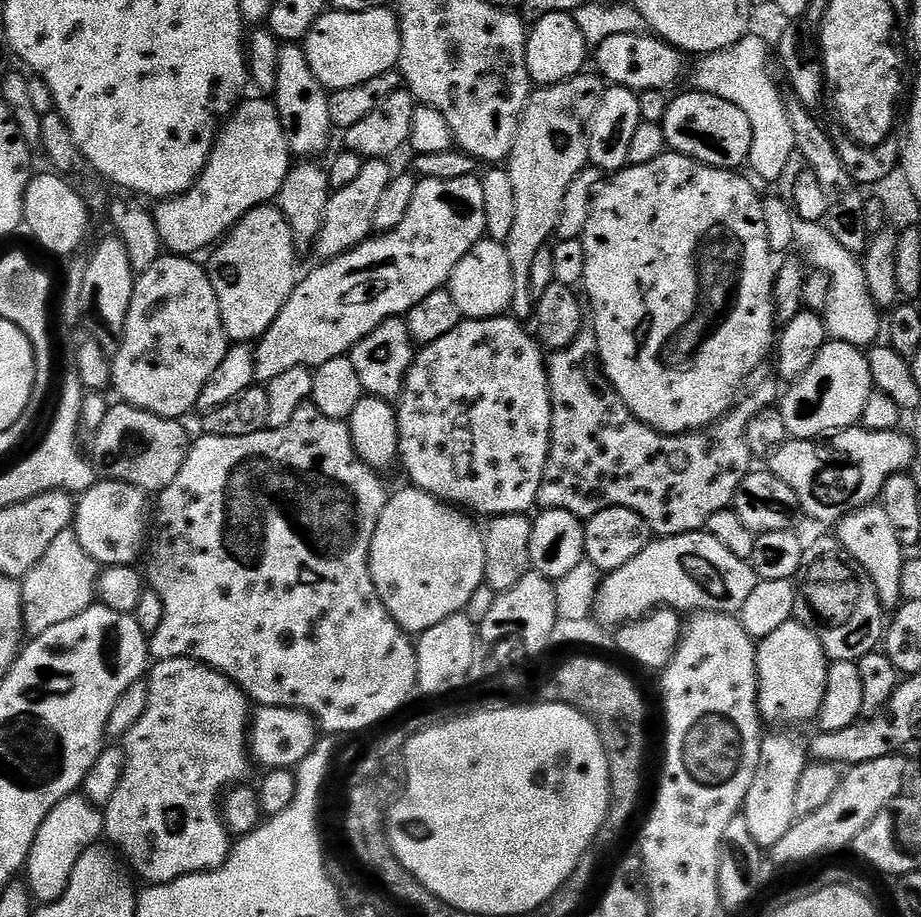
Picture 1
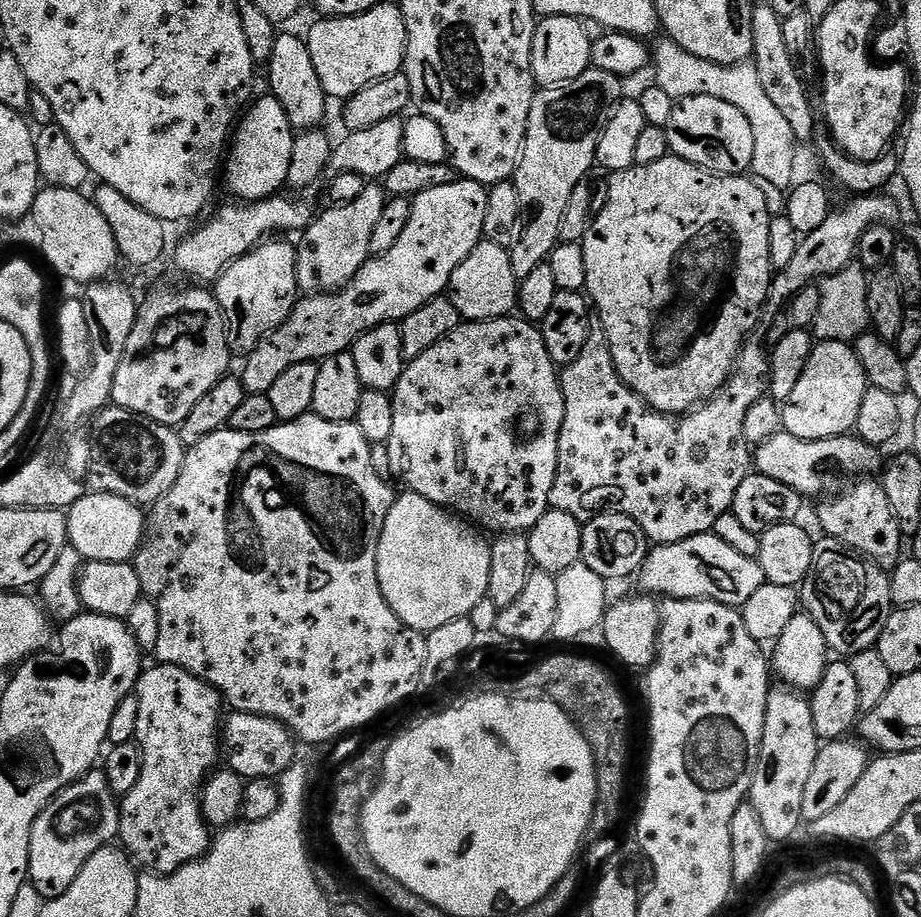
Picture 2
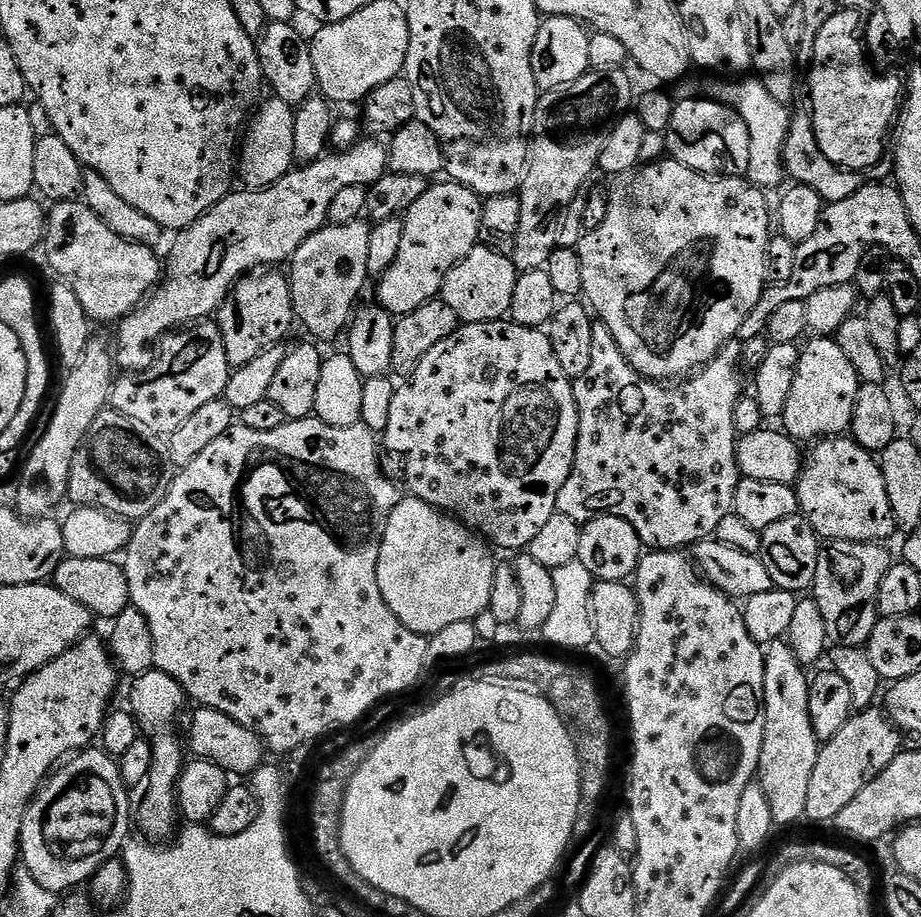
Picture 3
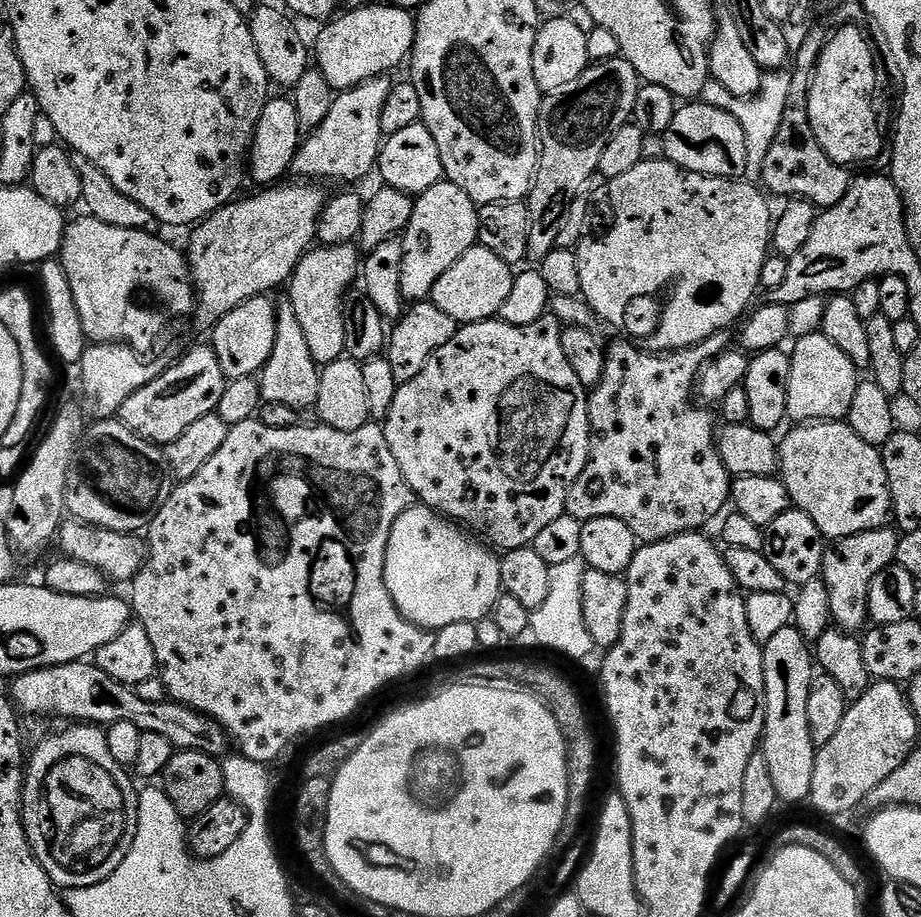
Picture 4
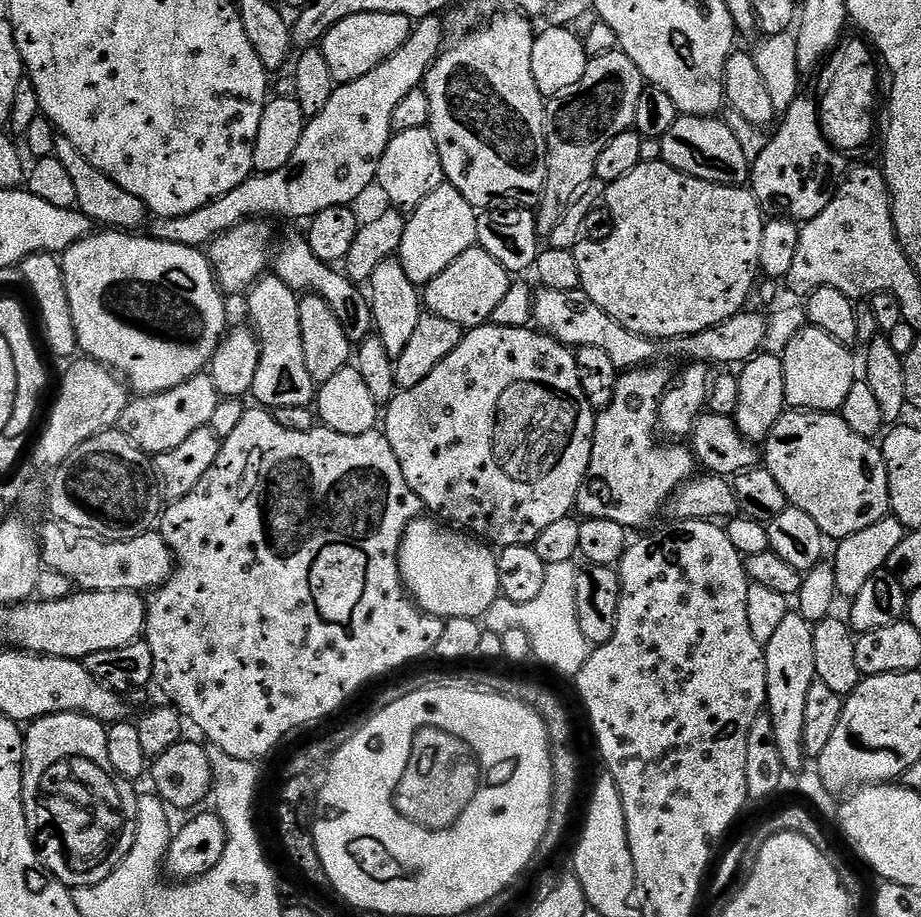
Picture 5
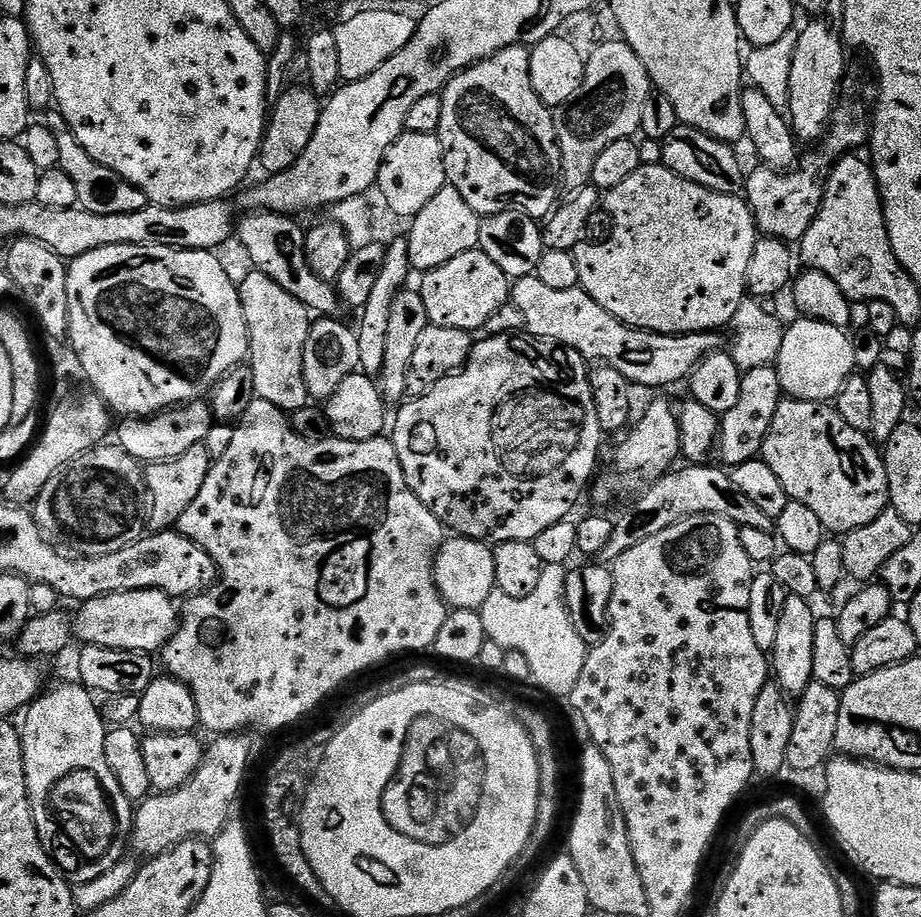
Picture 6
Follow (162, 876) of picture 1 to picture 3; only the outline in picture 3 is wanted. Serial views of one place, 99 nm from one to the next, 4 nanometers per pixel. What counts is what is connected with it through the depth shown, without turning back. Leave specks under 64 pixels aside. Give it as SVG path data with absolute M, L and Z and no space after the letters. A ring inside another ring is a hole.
M155 670L135 677L132 684L132 705L130 711L140 723L140 731L152 742L153 762L150 774L143 789L144 797L138 800L138 828L152 842L168 842L177 831L178 805L176 803L176 784L180 780L180 771L184 769L185 761L172 760L182 752L182 740L176 737L176 719L186 705L186 697L182 686L170 678L170 674Z

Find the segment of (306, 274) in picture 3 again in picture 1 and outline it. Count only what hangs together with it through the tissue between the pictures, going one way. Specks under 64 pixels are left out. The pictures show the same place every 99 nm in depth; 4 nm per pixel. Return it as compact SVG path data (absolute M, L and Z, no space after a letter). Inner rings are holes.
M365 160L357 181L333 191L332 197L328 199L326 218L322 222L322 230L318 234L314 249L315 255L320 255L321 261L338 258L373 235L376 226L374 213L378 210L382 194L386 194L386 186L390 186L394 175L394 169L390 165L388 160Z

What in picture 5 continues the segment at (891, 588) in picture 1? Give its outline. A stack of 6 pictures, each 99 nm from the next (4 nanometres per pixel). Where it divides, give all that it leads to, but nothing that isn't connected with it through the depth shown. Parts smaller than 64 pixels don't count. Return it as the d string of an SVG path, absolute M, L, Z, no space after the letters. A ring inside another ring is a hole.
M807 410L785 411L784 416L778 418L774 430L770 430L767 440L763 441L762 464L763 467L768 469L770 474L774 474L774 479L778 482L778 486L782 486L782 494L786 494L789 505L802 510L806 514L810 514L810 518L814 518L814 522L818 522L818 530L822 530L825 537L832 539L833 536L833 541L839 542L846 539L850 534L858 534L858 530L866 530L866 526L874 526L874 522L878 522L889 515L890 490L888 489L888 475L886 474L886 462L884 461L883 451L873 441L854 434L854 430L850 430L850 426L846 426L844 417L837 413L810 412Z

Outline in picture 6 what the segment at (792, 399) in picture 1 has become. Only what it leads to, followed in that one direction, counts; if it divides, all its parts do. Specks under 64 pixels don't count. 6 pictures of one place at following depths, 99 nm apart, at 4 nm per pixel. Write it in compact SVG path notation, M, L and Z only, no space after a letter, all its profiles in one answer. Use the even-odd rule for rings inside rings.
M796 318L792 325L789 323L785 327L782 350L778 350L778 358L774 367L780 379L780 391L785 397L806 402L818 402L819 404L835 401L842 386L846 386L848 379L857 371L852 336L845 329L830 326L826 322Z

